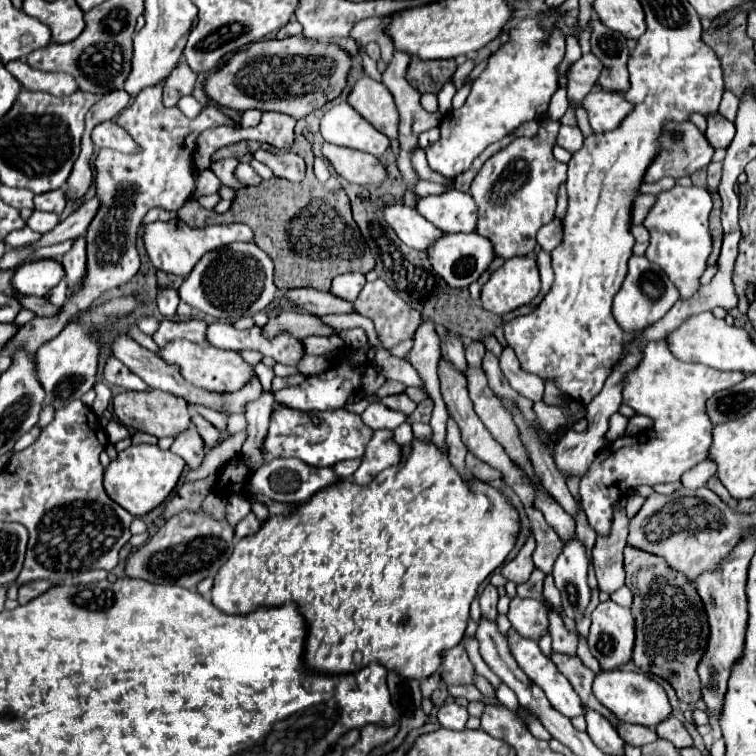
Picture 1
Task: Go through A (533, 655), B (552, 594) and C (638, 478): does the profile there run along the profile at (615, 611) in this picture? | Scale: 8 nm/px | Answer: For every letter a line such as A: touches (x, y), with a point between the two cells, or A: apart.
A: apart
B: apart
C: apart

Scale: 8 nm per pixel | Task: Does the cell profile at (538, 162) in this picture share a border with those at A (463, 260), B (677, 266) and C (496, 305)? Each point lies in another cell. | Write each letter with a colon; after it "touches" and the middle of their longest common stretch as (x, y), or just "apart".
A: touches (490, 239)
B: apart
C: touches (519, 255)

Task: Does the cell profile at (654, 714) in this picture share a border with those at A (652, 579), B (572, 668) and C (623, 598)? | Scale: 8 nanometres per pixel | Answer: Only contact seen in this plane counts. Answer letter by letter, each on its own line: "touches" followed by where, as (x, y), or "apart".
A: touches (650, 675)
B: touches (600, 702)
C: apart

